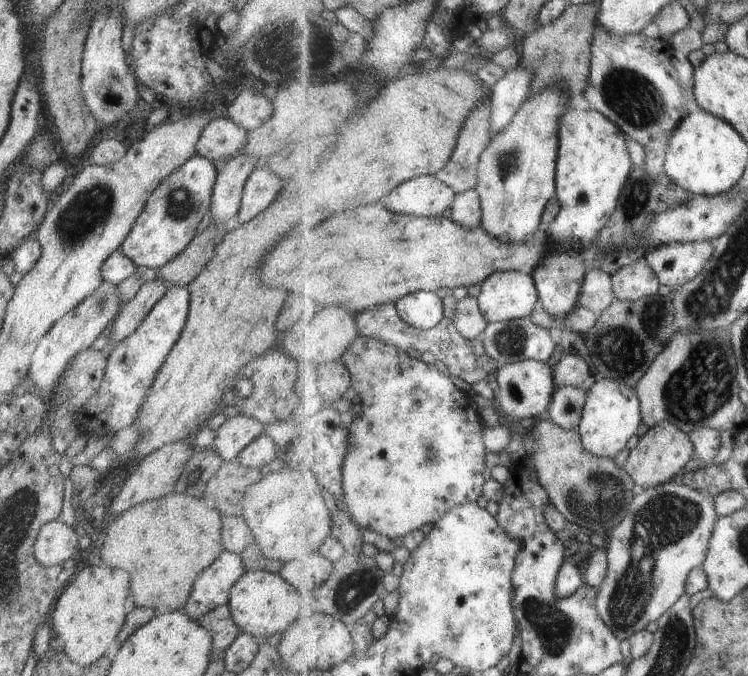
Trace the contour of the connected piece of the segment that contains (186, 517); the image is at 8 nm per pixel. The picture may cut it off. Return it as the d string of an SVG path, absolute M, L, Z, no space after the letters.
M173 491L158 500L148 500L122 512L120 516L110 517L106 525L106 542L101 550L101 564L118 568L129 574L130 607L170 608L178 611L184 608L192 584L196 577L206 570L224 550L221 539L221 512L206 504L202 498L186 496Z

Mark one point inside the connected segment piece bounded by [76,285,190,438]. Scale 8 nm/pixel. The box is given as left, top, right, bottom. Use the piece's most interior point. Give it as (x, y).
(132, 365)

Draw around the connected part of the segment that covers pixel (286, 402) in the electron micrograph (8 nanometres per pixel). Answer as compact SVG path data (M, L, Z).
M281 350L270 351L264 356L258 356L246 364L237 374L236 379L250 379L253 392L249 397L240 398L234 388L224 390L221 409L226 406L234 406L239 414L252 417L264 426L270 426L276 422L284 422L293 419L296 413L298 396L294 392L296 379L301 375L301 365L290 358Z

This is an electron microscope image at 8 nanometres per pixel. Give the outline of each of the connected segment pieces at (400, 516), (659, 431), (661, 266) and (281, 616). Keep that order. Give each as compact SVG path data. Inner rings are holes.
M359 335L350 350L344 355L343 361L353 374L354 388L364 400L364 414L360 414L349 424L350 448L344 464L344 499L342 503L349 509L361 528L384 535L389 539L405 538L412 532L422 530L428 524L435 525L440 522L458 504L480 502L480 498L485 496L487 480L484 471L487 468L486 458L488 458L489 448L485 439L486 425L482 420L480 409L474 406L472 396L466 391L462 392L462 389L454 384L453 377L450 374L449 376L444 374L435 364L431 365L424 360L411 358L406 351L371 337Z
M660 423L651 428L640 439L636 448L630 451L624 468L647 490L674 481L674 478L686 468L686 464L696 458L696 454L697 448L691 433L687 433L674 423Z
M714 242L666 244L647 254L650 266L657 272L664 286L671 290L684 288L706 270L706 265L716 254Z
M260 569L245 571L236 580L236 584L230 589L227 606L231 619L241 632L255 638L275 641L298 617L305 614L312 616L312 600L314 600L312 592L310 598L304 598L302 592L290 586L279 574Z

